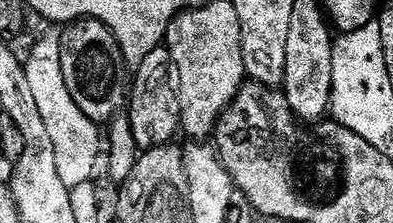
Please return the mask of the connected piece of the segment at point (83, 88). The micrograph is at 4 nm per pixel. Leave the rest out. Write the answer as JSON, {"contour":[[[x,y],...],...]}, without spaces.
{"contour":[[[82,21],[71,26],[69,31],[70,40],[65,40],[62,52],[64,81],[68,81],[72,101],[80,105],[80,113],[84,113],[84,117],[88,117],[93,123],[105,125],[109,119],[116,118],[125,107],[127,110],[128,100],[131,98],[132,75],[122,55],[122,46],[102,23]]]}

